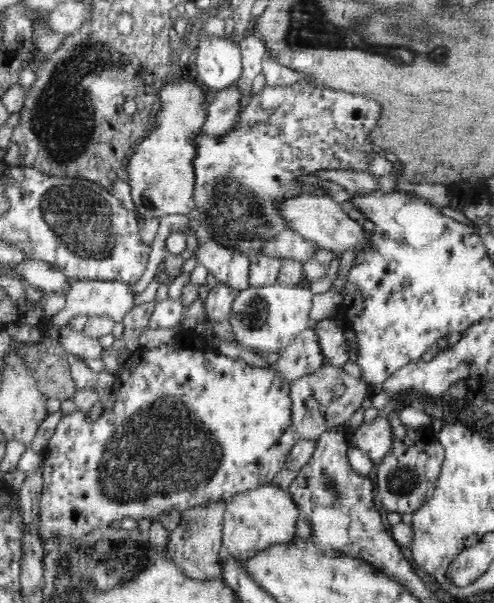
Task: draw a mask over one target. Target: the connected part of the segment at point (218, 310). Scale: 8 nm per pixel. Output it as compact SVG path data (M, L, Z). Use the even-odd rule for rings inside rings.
M217 282L207 293L207 321L211 323L229 321L233 311L233 303L239 297L241 290L230 287L224 282Z

